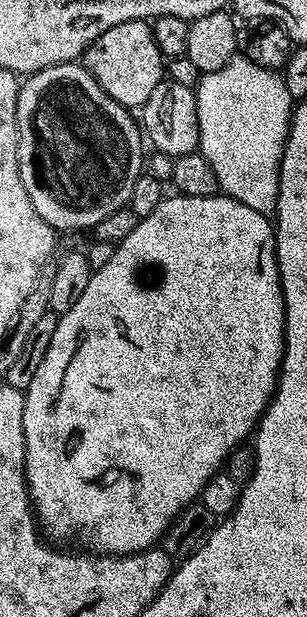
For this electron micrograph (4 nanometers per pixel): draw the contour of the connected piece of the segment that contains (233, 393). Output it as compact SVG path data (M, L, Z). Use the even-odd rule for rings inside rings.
M179 193L169 194L154 209L154 213L143 216L134 225L134 233L116 244L114 257L102 265L102 269L92 272L90 285L86 285L86 293L78 297L74 309L60 316L58 329L54 329L54 338L50 341L50 349L46 349L46 357L42 357L42 365L38 365L33 379L30 381L30 389L24 392L24 412L22 413L22 429L26 437L26 461L24 462L24 479L28 482L28 495L32 499L34 514L42 528L43 534L49 540L73 539L81 548L92 553L102 555L133 555L135 551L147 551L148 548L157 546L163 540L164 531L180 516L184 508L199 500L200 494L204 491L206 481L214 477L221 470L224 458L235 449L236 443L251 436L255 432L260 418L268 408L272 394L276 391L276 380L280 378L280 363L284 360L284 290L280 284L280 270L276 260L276 233L274 223L269 216L250 209L250 205L242 205L242 201L232 199L229 195L217 193L210 197L190 197Z

